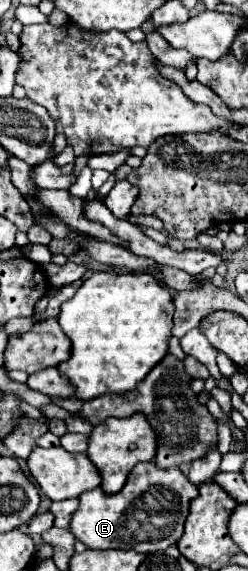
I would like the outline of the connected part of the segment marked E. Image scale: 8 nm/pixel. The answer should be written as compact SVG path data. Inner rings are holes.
M153 461L139 463L129 473L119 493L109 495L97 487L79 497L71 533L89 549L133 549L137 553L165 551L181 539L189 503L197 495L197 485L193 485L179 467L161 469Z

